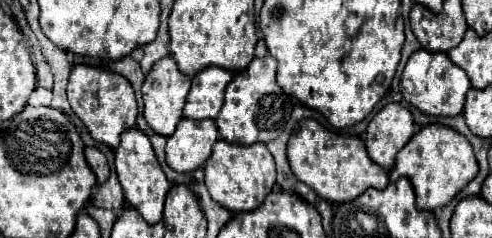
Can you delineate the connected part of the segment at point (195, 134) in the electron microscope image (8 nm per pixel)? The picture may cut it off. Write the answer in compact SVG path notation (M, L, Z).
M183 117L175 133L167 137L167 165L181 173L199 169L209 159L217 139L219 131L213 119L193 121Z

